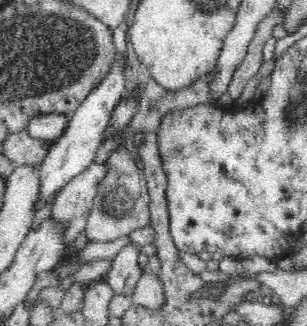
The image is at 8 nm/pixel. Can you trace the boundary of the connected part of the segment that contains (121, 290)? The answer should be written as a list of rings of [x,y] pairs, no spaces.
[[[134,244],[122,247],[112,259],[110,271],[103,276],[115,295],[132,298],[134,290],[143,276],[138,265],[140,248]]]

